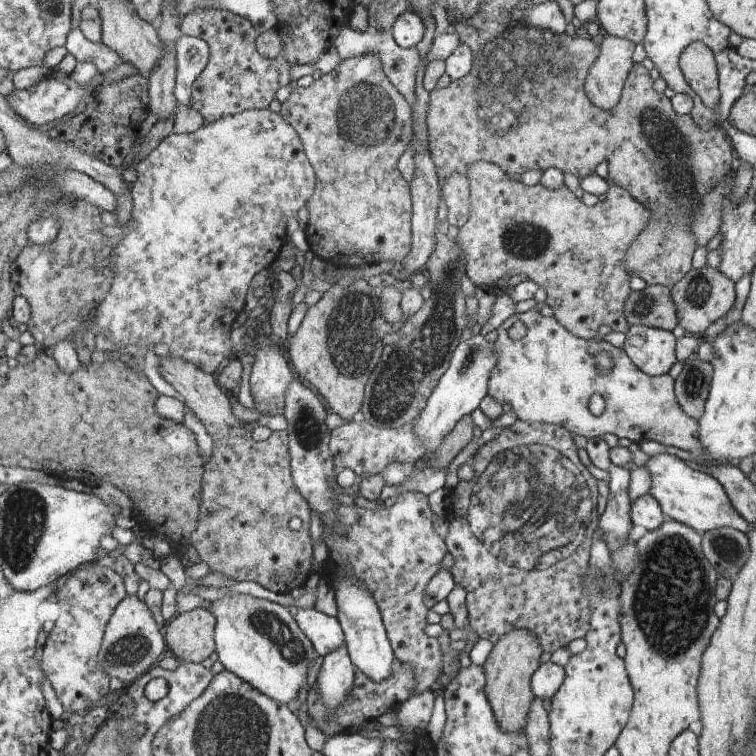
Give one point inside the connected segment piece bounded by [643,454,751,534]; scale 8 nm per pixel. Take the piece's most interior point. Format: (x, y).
(691, 497)

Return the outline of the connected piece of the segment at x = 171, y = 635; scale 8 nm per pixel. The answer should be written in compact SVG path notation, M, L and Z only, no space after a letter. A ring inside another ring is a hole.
M197 607L166 622L168 648L179 662L199 663L216 652L218 620L206 608Z

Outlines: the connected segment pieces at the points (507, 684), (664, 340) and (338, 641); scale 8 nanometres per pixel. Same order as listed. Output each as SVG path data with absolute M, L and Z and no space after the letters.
M513 629L504 634L497 641L497 644L494 644L491 656L484 664L488 678L486 693L502 729L508 733L525 733L525 728L528 725L528 714L537 697L532 686L532 678L535 671L542 665L543 651L543 645L533 631Z
M633 325L623 348L634 363L651 377L664 375L676 361L676 344L672 331Z
M315 607L300 608L295 617L301 630L314 642L319 655L327 656L346 644L346 634L338 617L319 612Z

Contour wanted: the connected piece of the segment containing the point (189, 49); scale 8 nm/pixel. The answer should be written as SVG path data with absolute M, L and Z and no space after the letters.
M183 35L176 44L178 75L176 97L181 106L190 106L194 82L211 65L210 44L202 38Z

